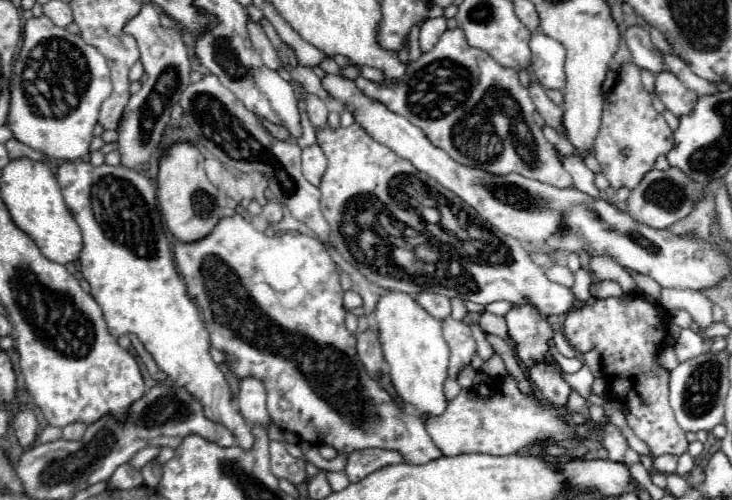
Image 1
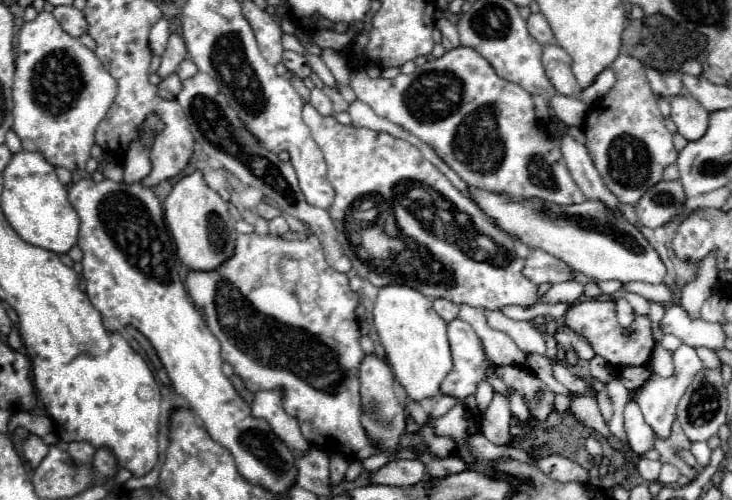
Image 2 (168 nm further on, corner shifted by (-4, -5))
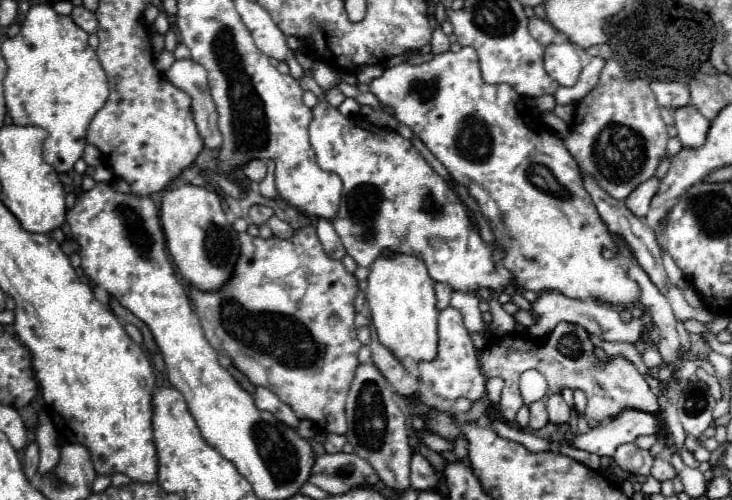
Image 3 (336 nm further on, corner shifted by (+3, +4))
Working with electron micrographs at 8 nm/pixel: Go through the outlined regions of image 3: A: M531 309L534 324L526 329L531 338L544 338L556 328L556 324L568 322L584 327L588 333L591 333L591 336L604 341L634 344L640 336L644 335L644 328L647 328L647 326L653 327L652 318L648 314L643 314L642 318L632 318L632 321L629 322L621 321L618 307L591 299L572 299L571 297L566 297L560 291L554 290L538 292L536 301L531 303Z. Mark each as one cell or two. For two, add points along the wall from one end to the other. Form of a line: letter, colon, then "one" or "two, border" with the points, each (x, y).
A: one

